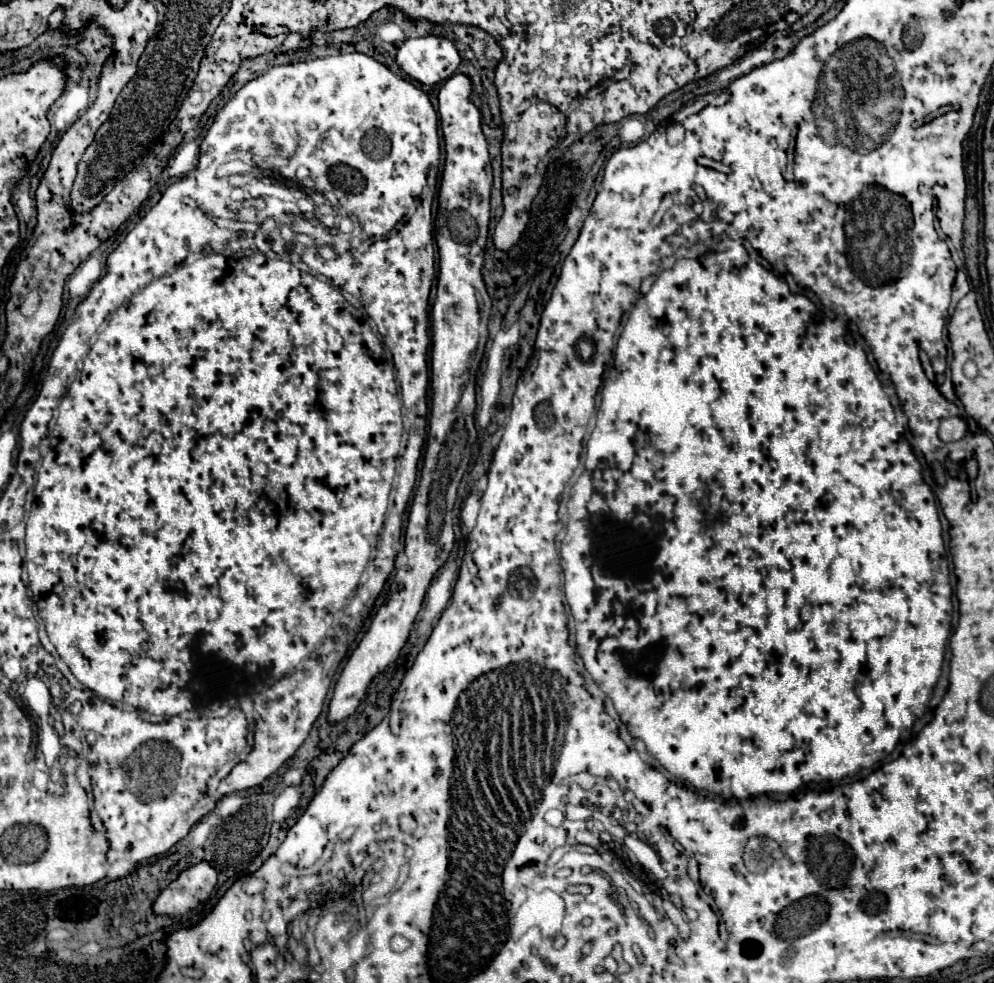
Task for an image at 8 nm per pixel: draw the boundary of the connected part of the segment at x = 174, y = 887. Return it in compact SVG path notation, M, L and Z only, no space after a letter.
M202 860L180 872L180 876L162 890L162 894L154 902L154 912L166 916L182 916L184 912L202 904L210 896L214 886L216 870L210 862Z

